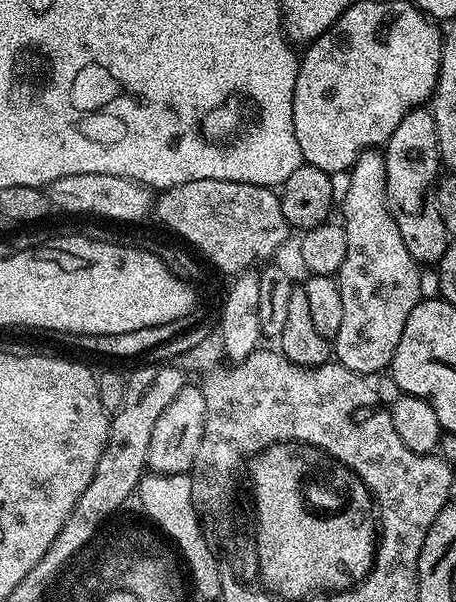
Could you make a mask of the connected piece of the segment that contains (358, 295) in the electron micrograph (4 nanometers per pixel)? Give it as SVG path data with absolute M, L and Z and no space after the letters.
M377 148L362 151L346 178L348 178L348 185L342 203L344 213L342 224L347 238L347 252L336 276L343 298L343 323L340 325L336 339L333 340L332 351L337 362L344 364L353 372L370 377L373 376L372 373L380 370L383 372L389 366L408 315L422 298L423 278L420 265L408 253L404 239L400 236L399 226L396 225L390 206L387 205L385 154Z

